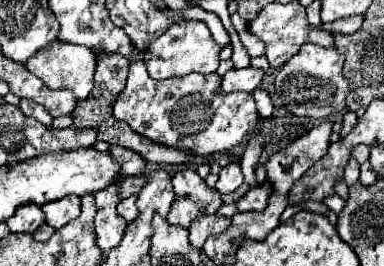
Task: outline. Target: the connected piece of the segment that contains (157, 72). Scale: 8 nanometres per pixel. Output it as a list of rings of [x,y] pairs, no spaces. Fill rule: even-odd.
[[[180,21],[174,23],[166,33],[162,33],[146,51],[144,63],[152,79],[170,79],[170,77],[184,77],[192,71],[196,73],[212,73],[218,69],[220,59],[220,45],[214,41],[208,25],[204,21]]]

